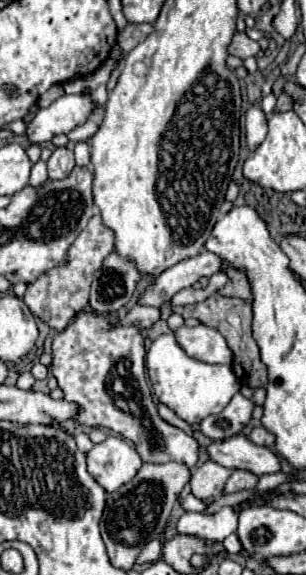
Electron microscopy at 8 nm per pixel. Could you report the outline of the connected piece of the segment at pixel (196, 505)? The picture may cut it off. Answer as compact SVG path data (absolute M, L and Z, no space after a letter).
M187 495L185 501L183 501L183 509L185 511L199 511L199 513L203 513L207 509L207 505L209 505L207 501L201 501L201 499L193 497L193 495Z

